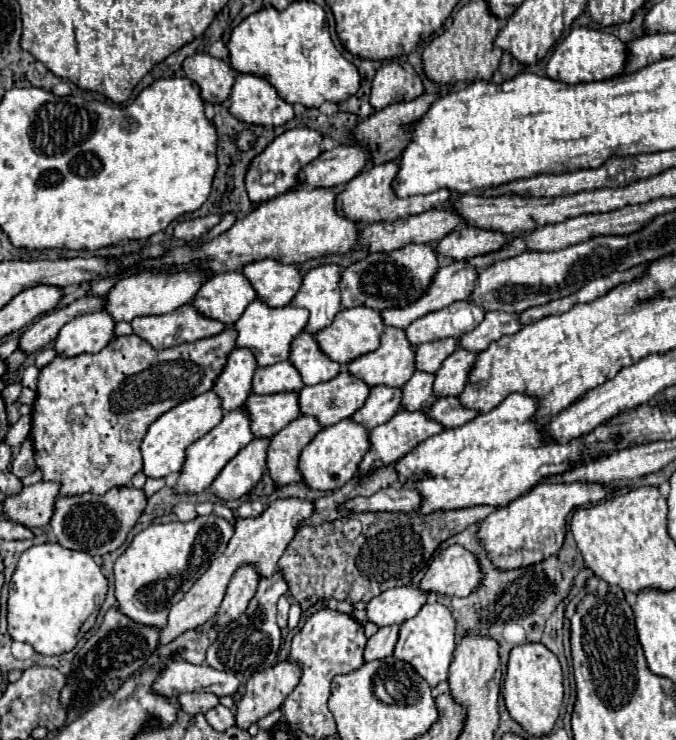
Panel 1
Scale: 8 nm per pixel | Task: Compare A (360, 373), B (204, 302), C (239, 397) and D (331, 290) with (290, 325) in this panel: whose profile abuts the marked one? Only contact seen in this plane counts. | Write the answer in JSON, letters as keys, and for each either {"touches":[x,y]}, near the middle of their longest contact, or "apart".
{"A":"apart","B":{"touches":[243,311]},"C":{"touches":[250,351]},"D":{"touches":[307,312]}}

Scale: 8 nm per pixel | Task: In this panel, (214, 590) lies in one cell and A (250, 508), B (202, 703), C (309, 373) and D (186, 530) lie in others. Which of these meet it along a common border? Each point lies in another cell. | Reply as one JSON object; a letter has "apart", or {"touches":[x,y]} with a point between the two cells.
{"A":{"touches":[252,517]},"B":"apart","C":"apart","D":{"touches":[198,578]}}

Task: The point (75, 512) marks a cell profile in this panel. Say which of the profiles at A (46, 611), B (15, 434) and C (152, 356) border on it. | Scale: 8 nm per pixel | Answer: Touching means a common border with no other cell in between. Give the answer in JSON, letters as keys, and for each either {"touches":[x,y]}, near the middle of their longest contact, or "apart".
{"A":{"touches":[75,549]},"B":"apart","C":{"touches":[93,493]}}

